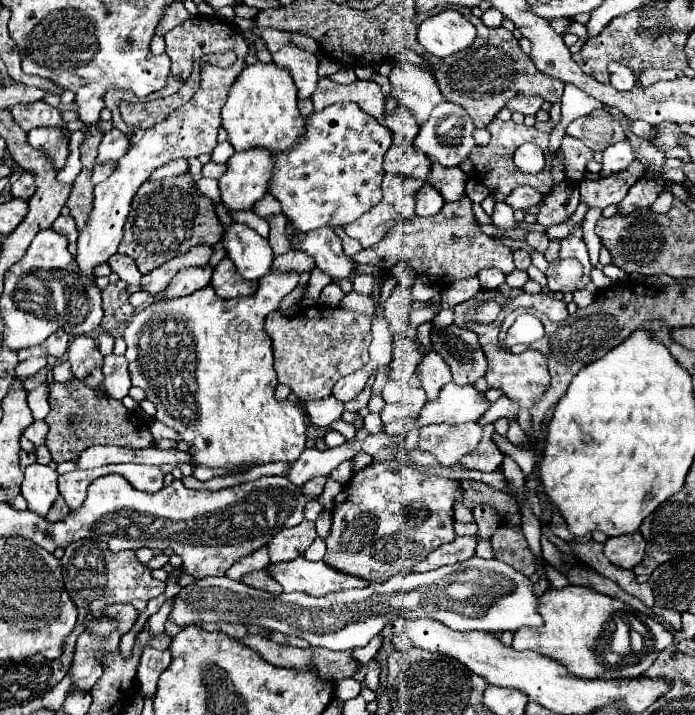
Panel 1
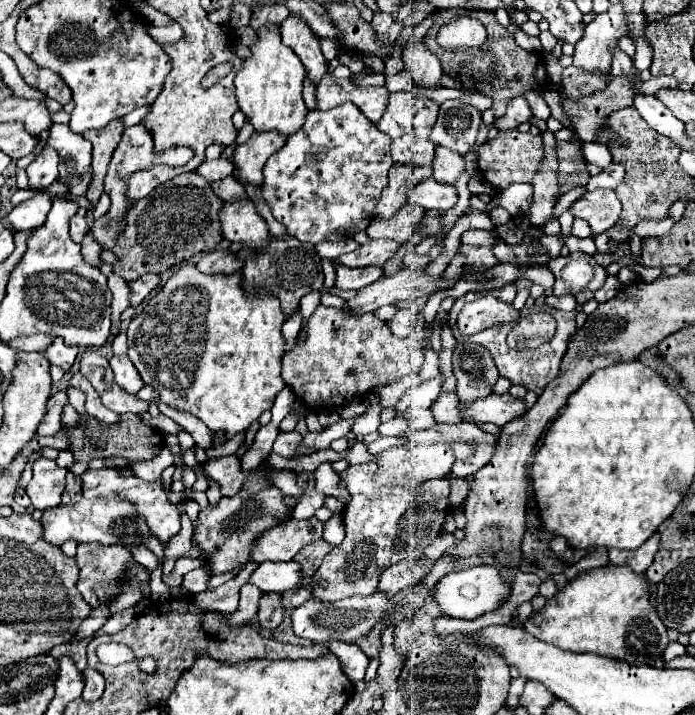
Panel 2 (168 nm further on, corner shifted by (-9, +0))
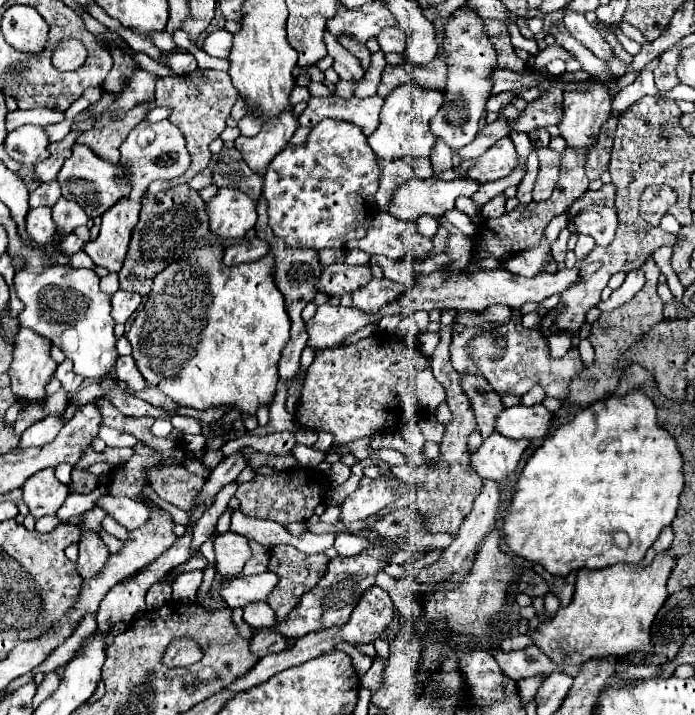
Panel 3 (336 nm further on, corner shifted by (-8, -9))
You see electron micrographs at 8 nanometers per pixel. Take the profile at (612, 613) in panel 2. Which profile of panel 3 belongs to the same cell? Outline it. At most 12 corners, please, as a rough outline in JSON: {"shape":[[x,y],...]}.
{"shape":[[674,564],[578,570],[530,638],[556,666],[650,652]]}

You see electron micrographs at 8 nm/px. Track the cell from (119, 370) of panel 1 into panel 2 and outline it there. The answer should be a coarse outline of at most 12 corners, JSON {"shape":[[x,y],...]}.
{"shape":[[115,357],[109,363],[117,385],[135,395],[143,387],[129,357]]}

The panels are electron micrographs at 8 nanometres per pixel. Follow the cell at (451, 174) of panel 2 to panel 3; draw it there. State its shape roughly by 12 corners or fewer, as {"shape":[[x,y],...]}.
{"shape":[[436,140],[430,160],[434,172],[454,168],[453,152]]}

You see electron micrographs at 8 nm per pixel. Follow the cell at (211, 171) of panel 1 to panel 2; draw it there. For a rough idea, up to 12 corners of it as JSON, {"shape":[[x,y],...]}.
{"shape":[[219,157],[201,163],[197,173],[219,181],[233,173],[233,163]]}

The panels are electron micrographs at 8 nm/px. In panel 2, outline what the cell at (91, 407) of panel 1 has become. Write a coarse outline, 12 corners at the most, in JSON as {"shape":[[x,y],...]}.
{"shape":[[135,413],[63,423],[75,461],[153,459],[163,435]]}

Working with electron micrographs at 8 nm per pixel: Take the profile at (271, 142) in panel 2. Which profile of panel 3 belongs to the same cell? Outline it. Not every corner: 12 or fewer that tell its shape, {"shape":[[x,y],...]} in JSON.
{"shape":[[286,110],[264,122],[254,138],[234,146],[254,172],[260,172],[286,148],[298,118]]}

